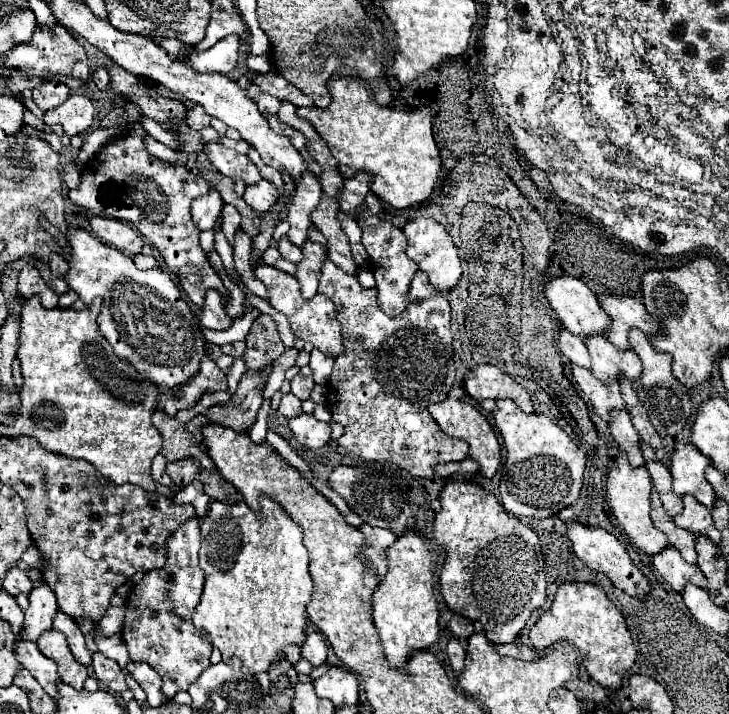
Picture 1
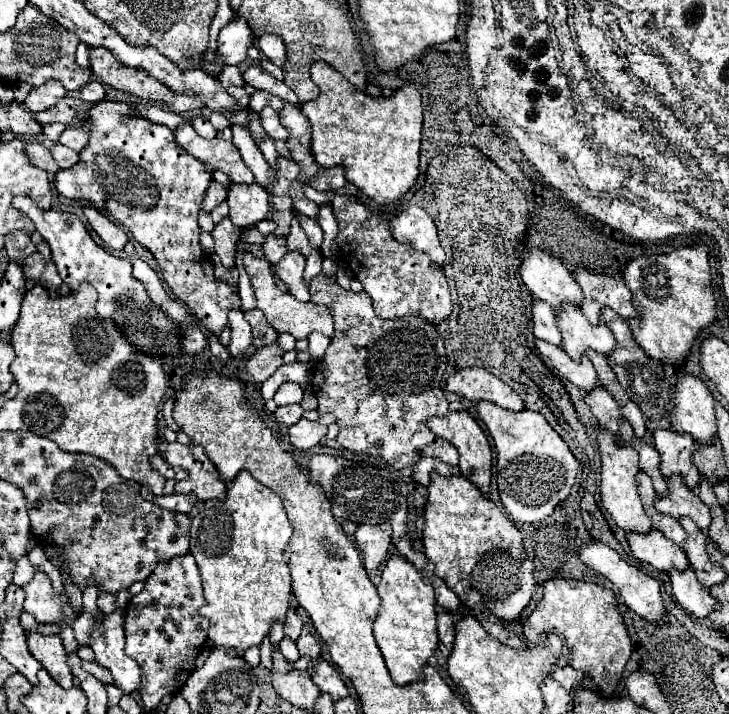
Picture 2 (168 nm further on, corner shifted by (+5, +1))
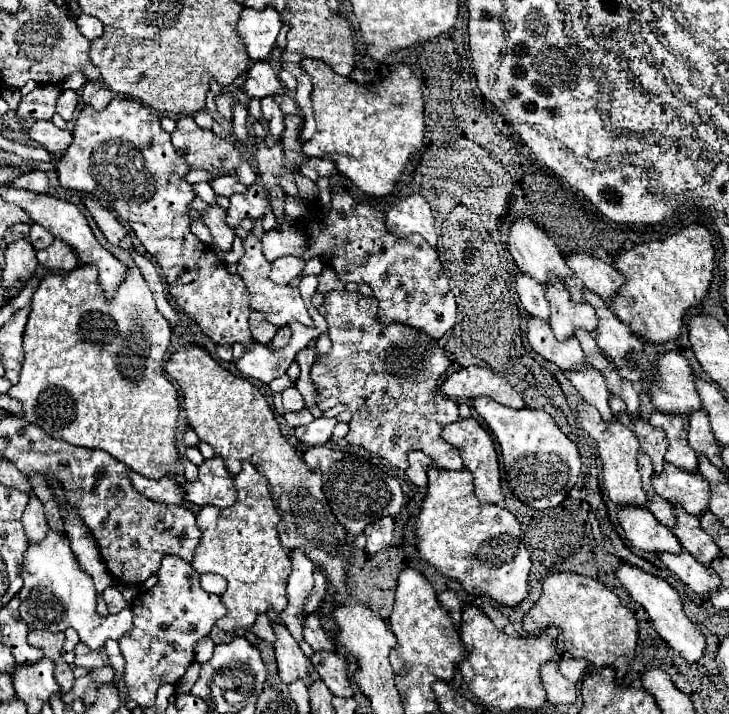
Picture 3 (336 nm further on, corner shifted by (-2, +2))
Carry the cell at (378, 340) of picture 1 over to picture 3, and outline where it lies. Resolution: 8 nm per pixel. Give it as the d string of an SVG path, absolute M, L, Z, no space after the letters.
M329 292L325 294L325 304L319 308L319 314L327 320L329 336L331 336L331 350L323 356L317 356L311 366L311 380L317 390L317 406L321 410L333 408L335 404L347 404L347 410L353 414L349 422L347 442L353 446L361 446L393 466L405 470L407 452L421 450L435 460L439 468L445 470L461 470L463 462L459 450L447 444L441 438L441 430L447 424L459 420L457 402L439 394L439 384L445 380L445 372L449 368L449 358L445 356L443 348L423 332L407 328L403 324L379 324L377 320L377 300L367 298L359 292Z

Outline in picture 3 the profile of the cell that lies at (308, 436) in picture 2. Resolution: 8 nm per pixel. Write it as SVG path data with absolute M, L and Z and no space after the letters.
M317 418L307 426L299 426L295 428L295 436L305 442L307 446L317 446L317 444L325 444L331 438L331 432L337 424L337 418Z

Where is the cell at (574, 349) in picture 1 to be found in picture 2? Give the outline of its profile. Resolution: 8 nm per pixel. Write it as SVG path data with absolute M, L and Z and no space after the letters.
M544 301L532 303L532 331L538 339L544 339L556 347L562 347L562 337L556 325L556 315Z

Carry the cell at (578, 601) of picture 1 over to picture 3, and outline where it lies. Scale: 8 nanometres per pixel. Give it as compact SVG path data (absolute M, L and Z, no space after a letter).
M557 572L545 578L541 598L523 618L523 630L527 634L539 634L547 626L557 626L563 630L565 650L571 652L573 658L585 658L597 668L615 666L620 680L635 656L637 620L633 612L627 610L621 600L599 580L575 572Z

